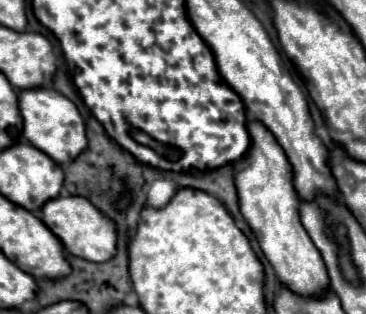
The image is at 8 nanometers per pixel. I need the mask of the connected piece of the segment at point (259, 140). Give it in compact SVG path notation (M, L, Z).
M252 120L246 124L246 128L252 138L250 150L246 154L246 168L240 168L234 174L240 212L252 228L280 282L288 284L288 288L292 288L294 292L312 296L312 292L320 292L320 288L328 284L328 272L324 272L324 260L320 260L320 252L316 252L316 246L300 224L300 200L296 190L292 188L292 168L288 168L284 150L280 148L280 144L276 144L276 138L264 128L264 124Z

